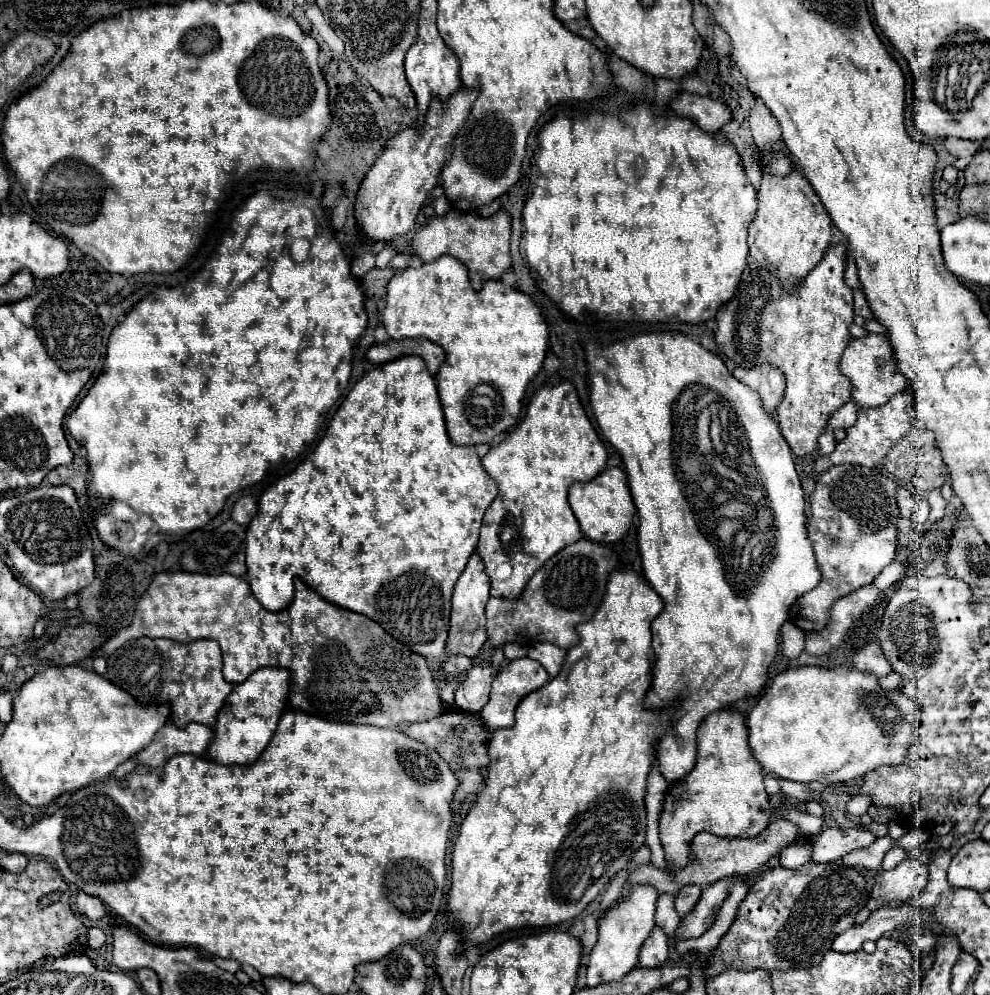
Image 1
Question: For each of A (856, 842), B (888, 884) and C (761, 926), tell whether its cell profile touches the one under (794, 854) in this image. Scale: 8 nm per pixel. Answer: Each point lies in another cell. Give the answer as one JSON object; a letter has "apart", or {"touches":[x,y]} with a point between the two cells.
{"A":{"touches":[811,849]},"B":"apart","C":{"touches":[793,868]}}

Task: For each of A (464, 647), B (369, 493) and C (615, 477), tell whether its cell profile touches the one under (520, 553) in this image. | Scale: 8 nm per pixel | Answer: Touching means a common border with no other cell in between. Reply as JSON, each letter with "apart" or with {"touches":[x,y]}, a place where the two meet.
{"A":{"touches":[484,571]},"B":{"touches":[489,504]},"C":{"touches":[570,505]}}

